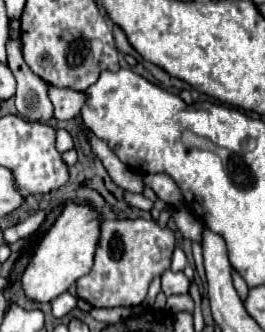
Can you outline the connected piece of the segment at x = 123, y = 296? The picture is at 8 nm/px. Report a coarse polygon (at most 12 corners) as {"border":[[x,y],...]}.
{"border":[[103,220],[77,280],[91,306],[137,306],[175,250],[155,220]]}

